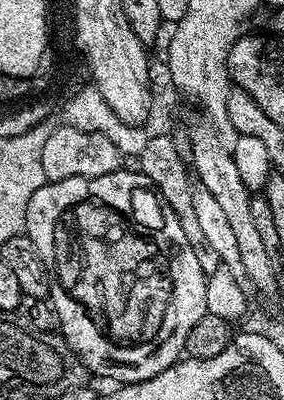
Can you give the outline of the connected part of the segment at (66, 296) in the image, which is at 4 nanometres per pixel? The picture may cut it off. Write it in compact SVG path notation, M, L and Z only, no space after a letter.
M122 168L107 176L45 182L37 189L35 196L31 196L25 213L24 233L28 234L35 244L41 262L45 265L45 273L49 275L48 299L53 303L53 311L57 314L60 337L64 338L66 344L76 352L77 358L90 375L98 374L101 378L110 378L113 384L151 380L159 376L159 372L175 365L185 354L187 332L191 332L191 328L195 328L195 324L199 324L199 320L207 312L207 288L205 287L207 275L203 272L203 268L199 268L195 248L187 244L187 236L183 236L183 228L175 212L163 205L160 194L147 180L147 176L136 169L133 170Z

